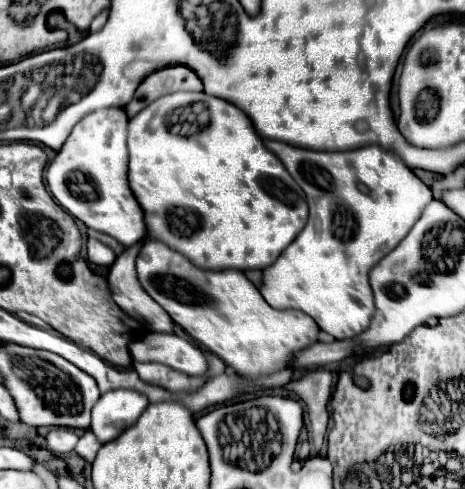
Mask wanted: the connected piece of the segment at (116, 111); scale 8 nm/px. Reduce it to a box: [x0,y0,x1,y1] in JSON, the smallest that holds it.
[50,108,146,246]

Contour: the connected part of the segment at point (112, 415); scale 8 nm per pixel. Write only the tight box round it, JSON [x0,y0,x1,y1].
[92,390,146,444]

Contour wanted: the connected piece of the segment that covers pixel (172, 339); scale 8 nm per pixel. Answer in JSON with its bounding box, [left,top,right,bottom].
[130,334,208,376]

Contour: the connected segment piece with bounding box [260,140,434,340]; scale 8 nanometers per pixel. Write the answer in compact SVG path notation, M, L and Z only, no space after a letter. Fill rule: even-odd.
M264 140L264 144L284 162L286 170L304 190L310 218L284 254L264 270L260 292L276 310L292 308L306 312L314 318L320 330L332 334L336 340L358 336L368 328L374 314L374 294L368 284L368 272L410 232L422 210L434 200L432 190L408 166L404 166L396 154L382 150L380 146L364 146L350 152L316 152L276 140Z

